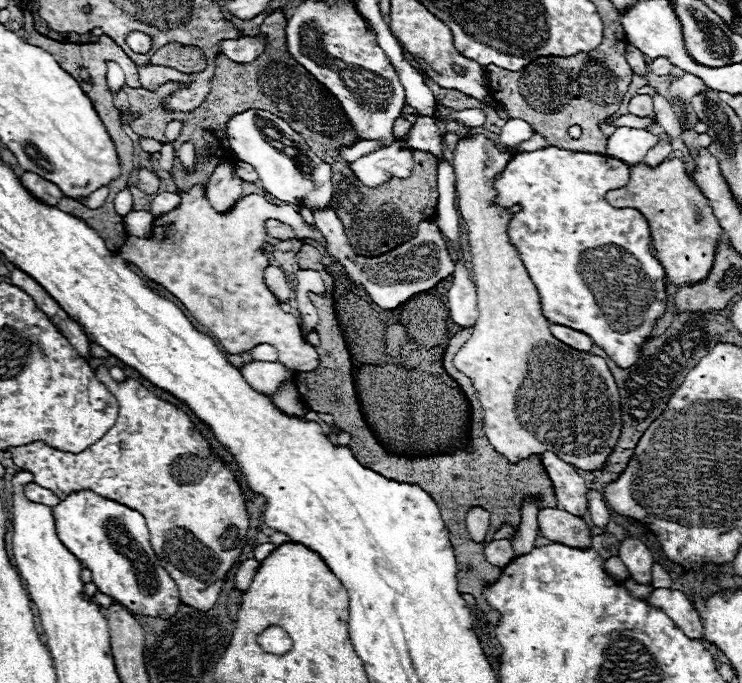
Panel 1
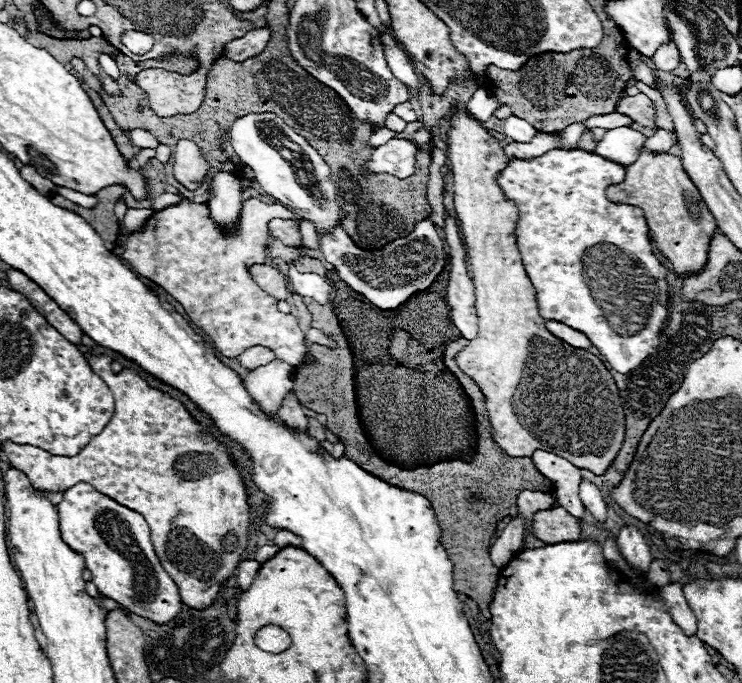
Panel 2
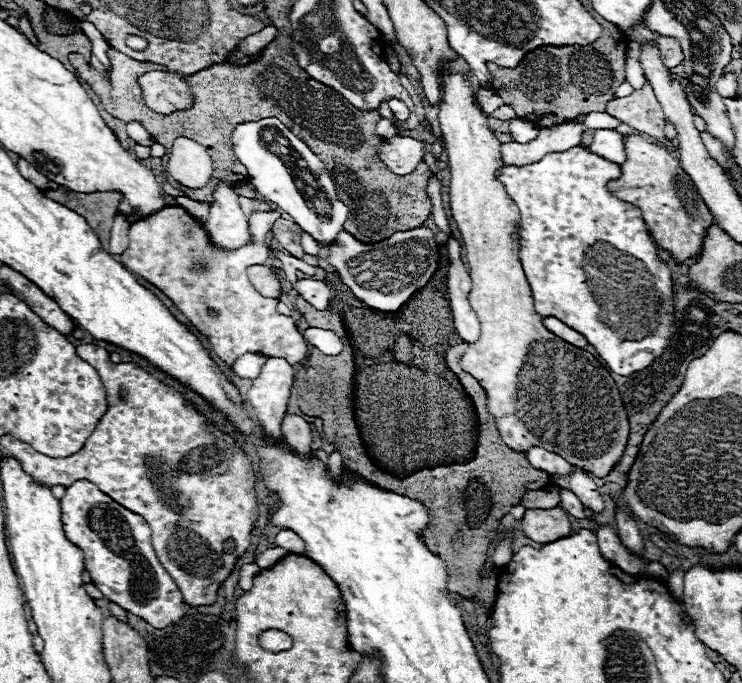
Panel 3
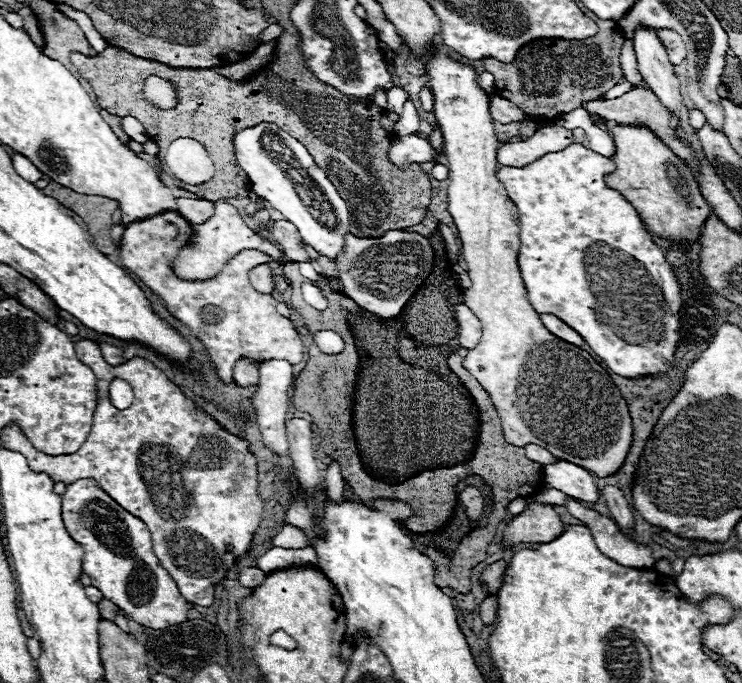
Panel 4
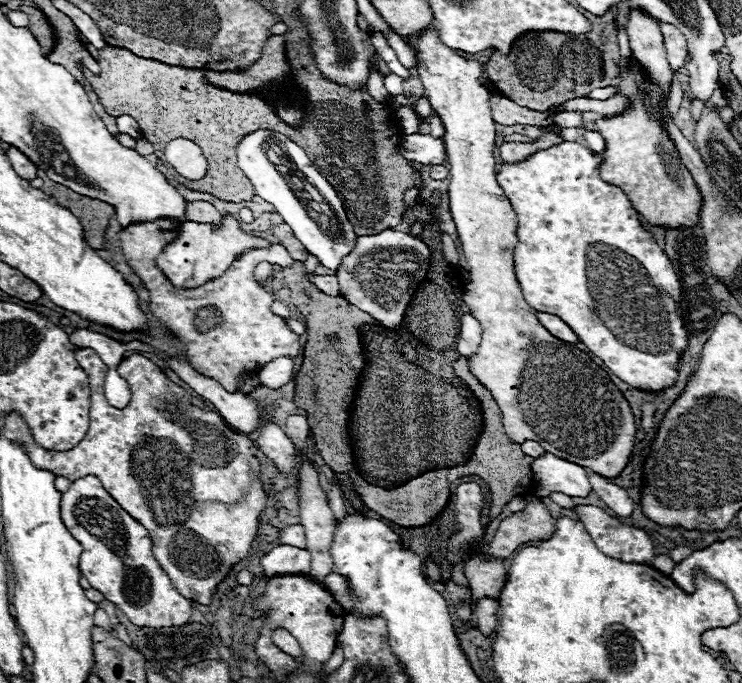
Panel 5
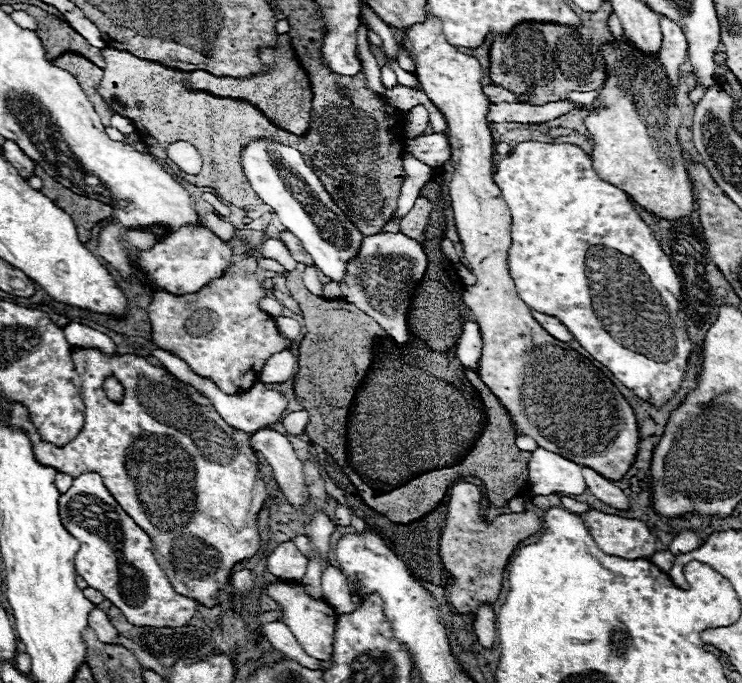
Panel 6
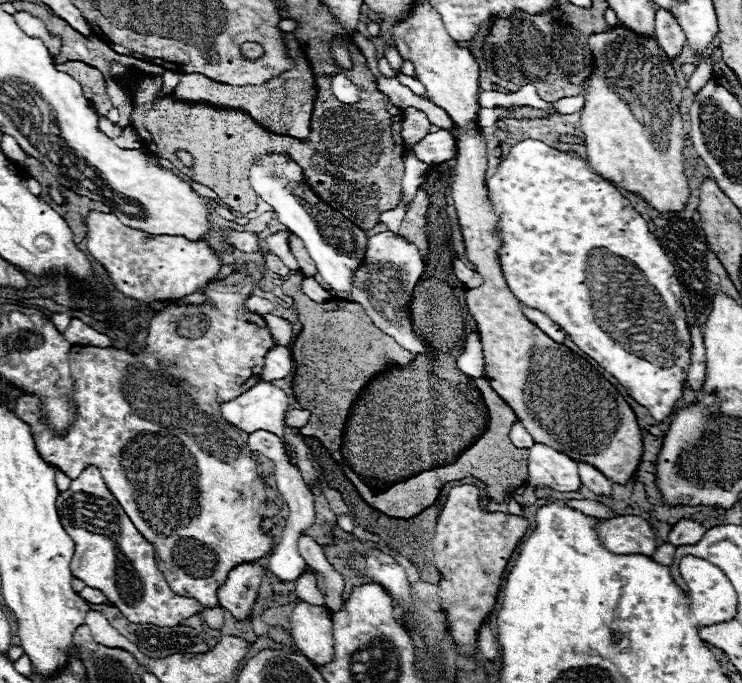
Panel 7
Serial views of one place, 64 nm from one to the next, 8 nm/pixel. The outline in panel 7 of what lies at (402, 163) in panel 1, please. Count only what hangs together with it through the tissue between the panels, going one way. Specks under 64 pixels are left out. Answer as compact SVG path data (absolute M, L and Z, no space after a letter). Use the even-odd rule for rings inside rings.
M450 130L430 132L428 136L424 136L420 142L416 142L412 146L412 154L416 154L418 160L422 160L430 166L442 164L442 162L454 158L454 154L456 154L454 136L452 136Z

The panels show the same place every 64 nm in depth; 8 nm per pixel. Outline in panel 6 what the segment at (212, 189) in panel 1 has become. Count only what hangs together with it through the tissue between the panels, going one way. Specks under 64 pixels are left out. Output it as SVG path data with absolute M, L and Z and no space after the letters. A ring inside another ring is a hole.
M182 226L178 232L166 236L152 250L140 254L142 266L150 272L152 280L172 294L188 294L198 292L204 284L214 278L220 278L232 262L232 246L230 240L220 240L206 226Z

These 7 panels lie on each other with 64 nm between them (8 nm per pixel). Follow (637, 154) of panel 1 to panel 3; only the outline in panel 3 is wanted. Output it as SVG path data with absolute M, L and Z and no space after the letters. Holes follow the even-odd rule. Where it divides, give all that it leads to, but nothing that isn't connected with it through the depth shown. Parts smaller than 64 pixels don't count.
M596 130L594 142L590 144L588 150L596 152L598 156L604 156L606 160L612 160L616 164L626 162L624 134L618 130Z

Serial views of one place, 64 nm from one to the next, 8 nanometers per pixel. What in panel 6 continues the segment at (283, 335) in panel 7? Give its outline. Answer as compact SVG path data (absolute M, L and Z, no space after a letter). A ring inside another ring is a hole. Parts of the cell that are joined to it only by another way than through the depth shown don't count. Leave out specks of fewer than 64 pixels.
M280 316L280 318L274 318L276 324L280 324L280 332L284 332L284 336L288 338L298 338L300 334L300 322L296 322L294 318L286 318L286 316Z

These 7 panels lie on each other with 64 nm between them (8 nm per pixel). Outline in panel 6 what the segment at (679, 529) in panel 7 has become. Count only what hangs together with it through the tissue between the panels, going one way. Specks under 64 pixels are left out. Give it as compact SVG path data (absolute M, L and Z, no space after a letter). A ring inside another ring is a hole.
M686 530L686 532L680 532L680 534L674 538L674 542L670 544L668 550L670 550L674 556L678 556L678 554L682 554L682 552L696 550L698 546L700 546L700 538L698 538L694 532Z

